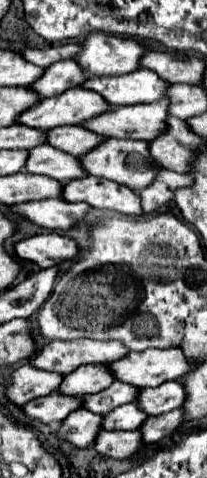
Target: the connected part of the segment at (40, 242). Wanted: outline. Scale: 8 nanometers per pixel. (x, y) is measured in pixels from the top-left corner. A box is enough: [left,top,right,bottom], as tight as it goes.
[16,233,80,269]

